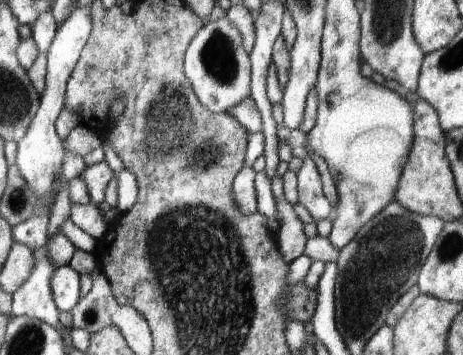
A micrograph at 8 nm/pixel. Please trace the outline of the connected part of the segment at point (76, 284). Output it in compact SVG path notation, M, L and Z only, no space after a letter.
M71 265L64 266L54 278L53 288L58 307L72 312L83 300L83 275Z

